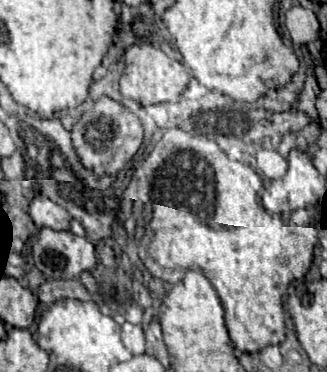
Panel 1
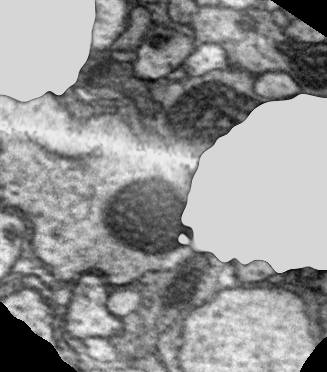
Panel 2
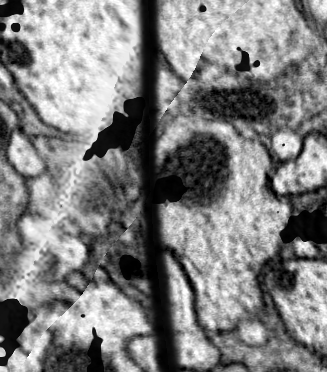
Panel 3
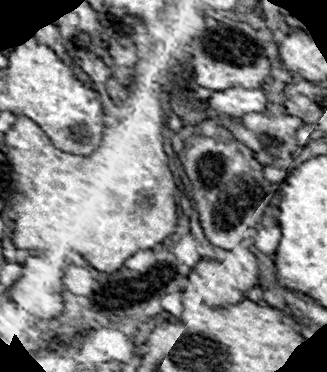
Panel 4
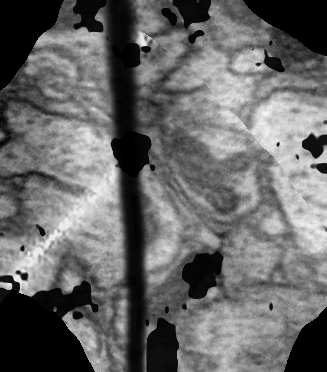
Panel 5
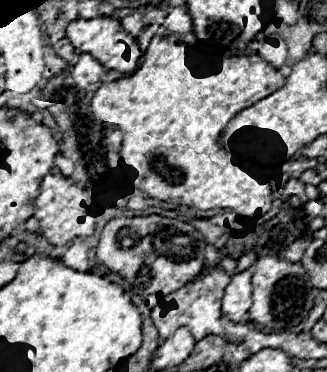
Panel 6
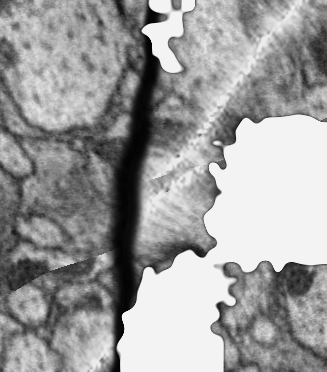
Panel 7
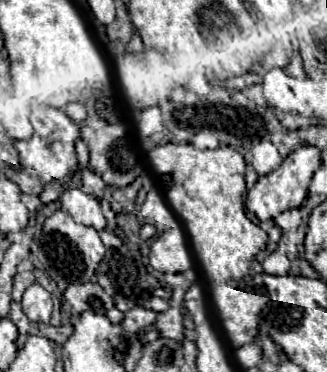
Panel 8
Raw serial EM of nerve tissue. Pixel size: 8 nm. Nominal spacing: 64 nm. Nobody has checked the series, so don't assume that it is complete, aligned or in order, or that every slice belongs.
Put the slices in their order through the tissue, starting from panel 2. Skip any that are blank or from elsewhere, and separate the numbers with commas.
2, 1, 3, 7, 5, 6, 8, 4

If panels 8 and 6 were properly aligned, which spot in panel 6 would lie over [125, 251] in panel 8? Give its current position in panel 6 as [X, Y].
[260, 239]

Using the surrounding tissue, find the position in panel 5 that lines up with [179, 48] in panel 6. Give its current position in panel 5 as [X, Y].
[89, 261]

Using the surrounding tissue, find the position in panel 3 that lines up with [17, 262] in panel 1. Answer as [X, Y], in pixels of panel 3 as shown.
[0, 281]

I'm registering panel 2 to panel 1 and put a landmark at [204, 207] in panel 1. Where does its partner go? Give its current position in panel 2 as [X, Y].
[123, 222]

